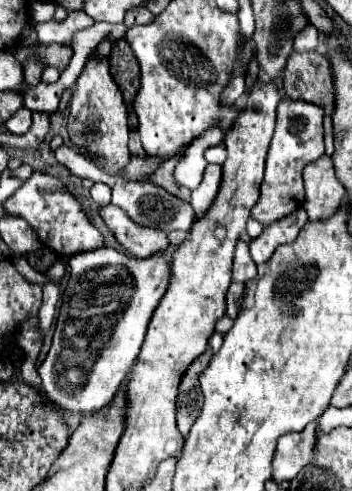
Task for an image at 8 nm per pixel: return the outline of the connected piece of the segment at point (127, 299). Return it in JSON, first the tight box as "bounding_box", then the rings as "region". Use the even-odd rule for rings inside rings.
{"bounding_box":[38,246,172,412],"region":[[[102,246],[74,254],[68,264],[70,280],[62,296],[54,342],[38,374],[46,396],[62,410],[96,412],[110,404],[138,358],[152,312],[170,284],[172,256],[156,252],[148,258],[134,258]]]}

